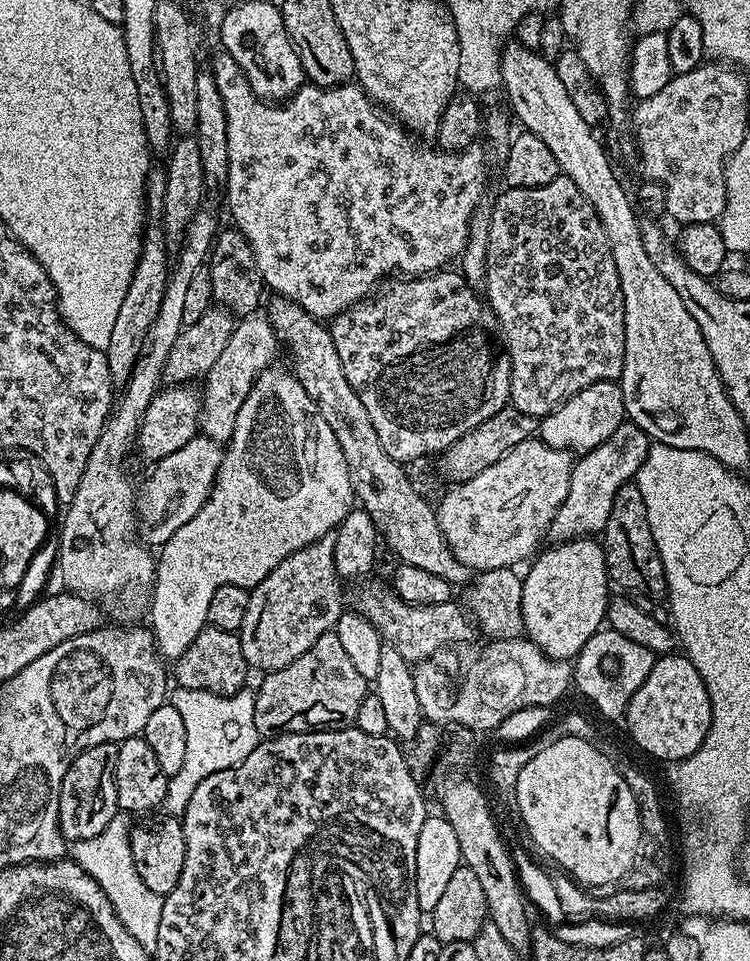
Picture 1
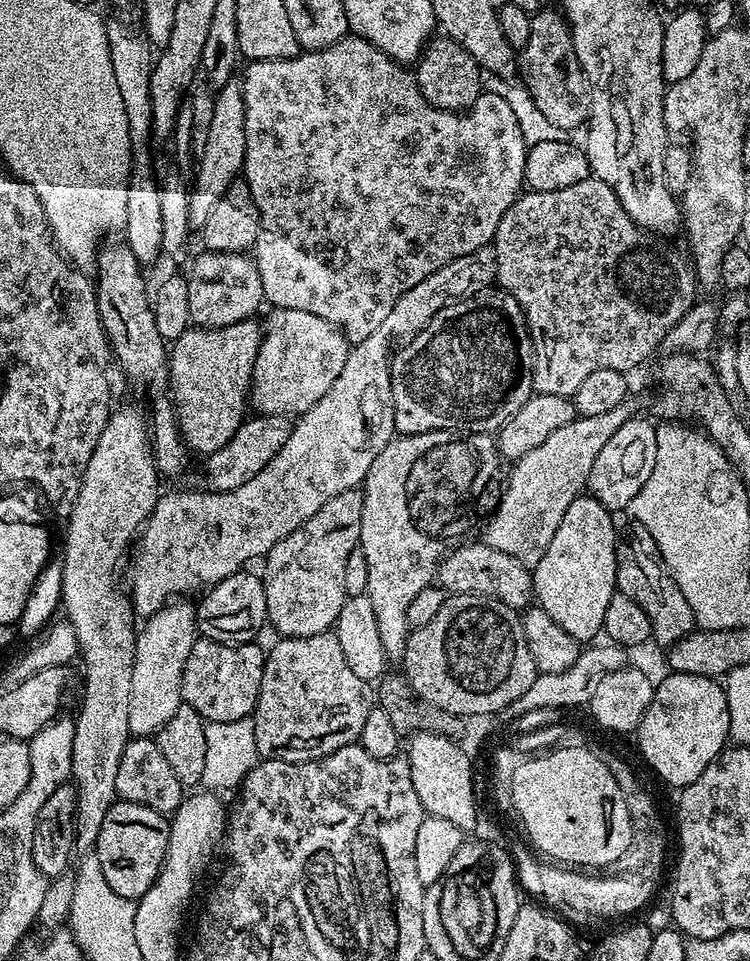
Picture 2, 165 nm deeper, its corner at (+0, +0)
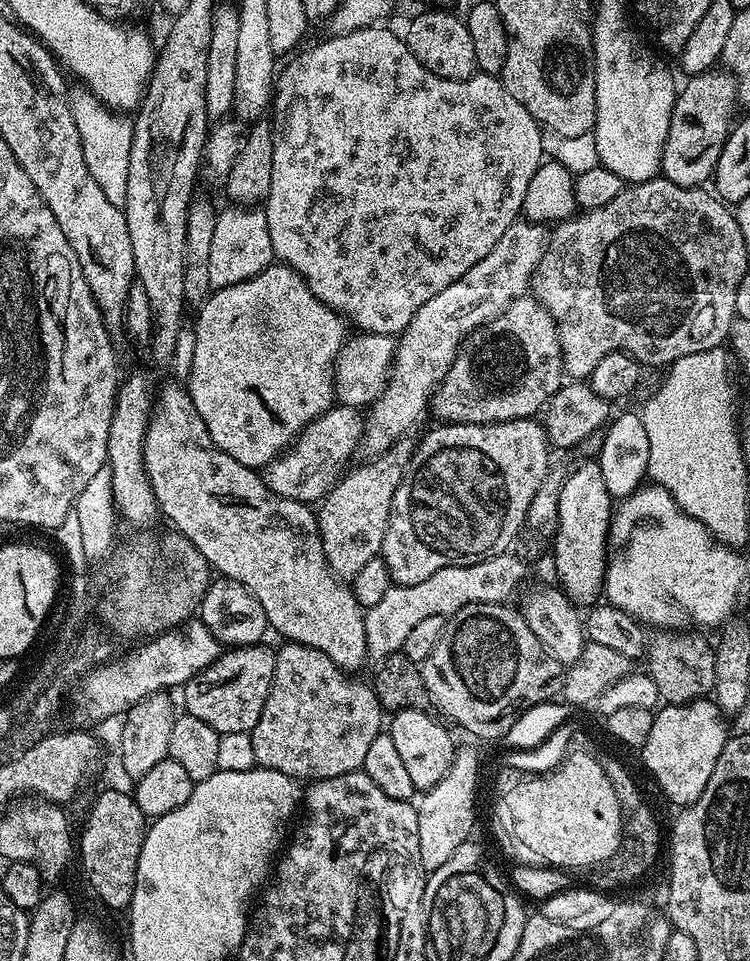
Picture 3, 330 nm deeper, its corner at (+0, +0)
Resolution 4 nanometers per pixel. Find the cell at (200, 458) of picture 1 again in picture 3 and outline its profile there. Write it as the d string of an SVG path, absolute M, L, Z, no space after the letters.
M333 406L312 421L287 451L263 469L264 484L274 490L274 494L291 500L323 501L334 483L334 477L345 467L343 464L347 462L348 455L358 448L361 440L362 420L357 409Z

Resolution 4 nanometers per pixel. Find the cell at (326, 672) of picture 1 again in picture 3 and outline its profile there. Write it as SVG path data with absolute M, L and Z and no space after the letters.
M291 642L281 645L275 649L274 678L270 694L266 694L266 706L262 706L262 718L258 718L258 726L250 733L257 765L295 776L300 782L338 778L342 774L361 771L371 743L382 734L382 709L376 692L367 683L352 680L356 678L330 662L322 650Z

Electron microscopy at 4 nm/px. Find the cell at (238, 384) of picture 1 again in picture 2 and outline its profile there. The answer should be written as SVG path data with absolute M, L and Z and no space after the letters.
M272 308L269 316L262 320L262 335L260 349L252 367L252 386L250 389L250 404L261 416L291 417L292 412L303 414L330 390L334 378L346 366L346 358L350 341L344 337L339 328L335 328L326 318L318 318L318 314L306 314L306 310L290 310L289 308Z

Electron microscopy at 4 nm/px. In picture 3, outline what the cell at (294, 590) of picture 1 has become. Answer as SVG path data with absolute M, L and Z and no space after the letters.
M412 438L395 440L381 456L365 459L365 464L358 465L353 472L345 471L328 489L319 505L318 519L324 553L329 566L341 581L351 581L352 576L358 574L366 562L370 562L370 558L380 554L388 515L394 502L394 490L398 490L416 446L417 441Z

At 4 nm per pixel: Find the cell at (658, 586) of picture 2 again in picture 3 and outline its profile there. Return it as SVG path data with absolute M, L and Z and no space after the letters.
M660 630L646 644L646 671L654 678L658 694L664 704L690 704L713 695L715 690L714 660L715 647L704 634L679 636L676 630Z

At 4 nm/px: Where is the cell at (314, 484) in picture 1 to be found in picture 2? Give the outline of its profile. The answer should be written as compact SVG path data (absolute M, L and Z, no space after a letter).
M176 598L159 608L143 621L144 629L141 627L136 633L136 657L130 678L128 727L133 737L151 737L159 732L162 726L166 726L166 722L170 722L170 718L174 718L174 710L178 710L182 703L180 698L182 670L198 638L196 609L184 600L187 599Z

